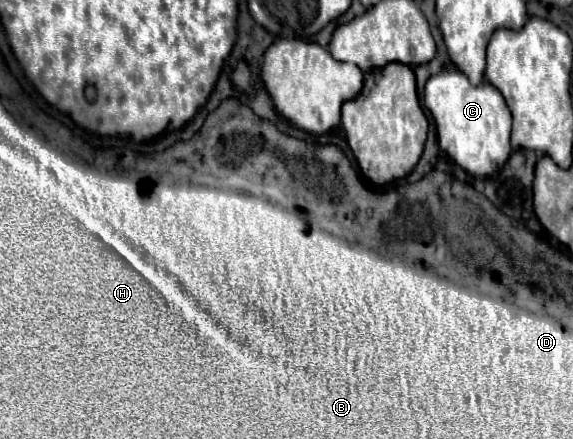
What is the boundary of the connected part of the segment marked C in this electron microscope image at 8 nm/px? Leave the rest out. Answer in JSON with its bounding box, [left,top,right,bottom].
[423,71,511,177]

